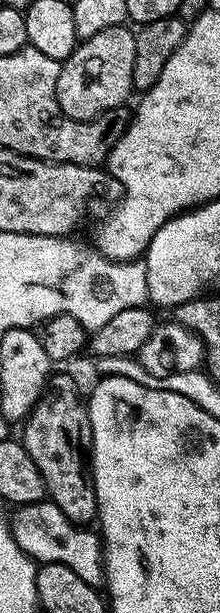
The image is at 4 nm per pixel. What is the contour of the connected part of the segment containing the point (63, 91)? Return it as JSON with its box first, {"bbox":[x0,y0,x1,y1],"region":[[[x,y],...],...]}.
{"bbox":[57,24,135,121],"region":[[[128,24],[119,27],[107,27],[107,31],[99,31],[99,35],[91,35],[91,39],[80,42],[67,60],[61,62],[59,79],[57,80],[57,102],[63,112],[73,121],[93,121],[101,114],[112,109],[122,108],[126,104],[129,93],[134,92],[131,71],[135,67],[135,33]]]}

